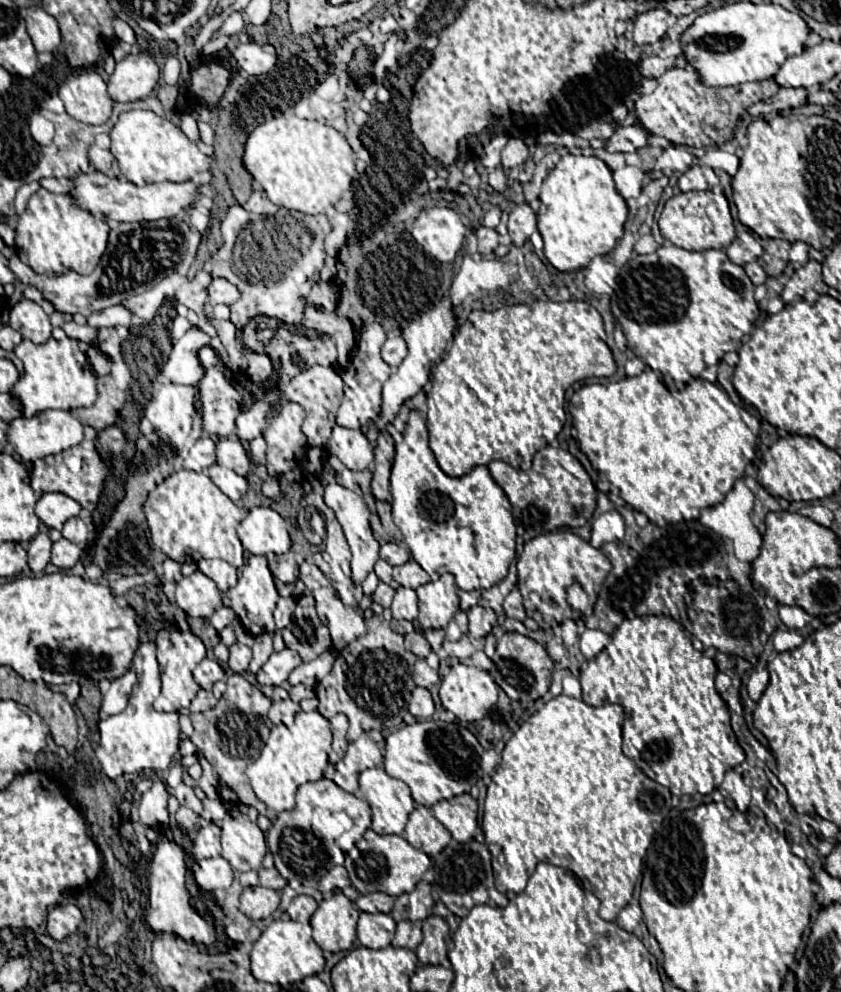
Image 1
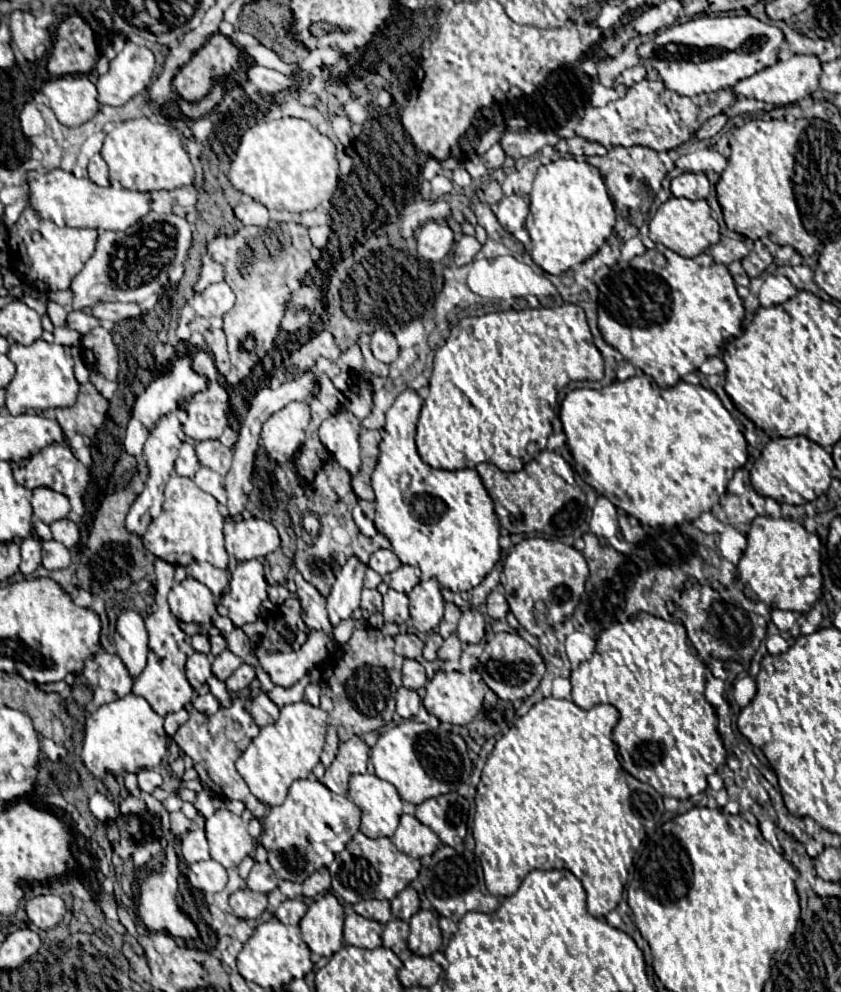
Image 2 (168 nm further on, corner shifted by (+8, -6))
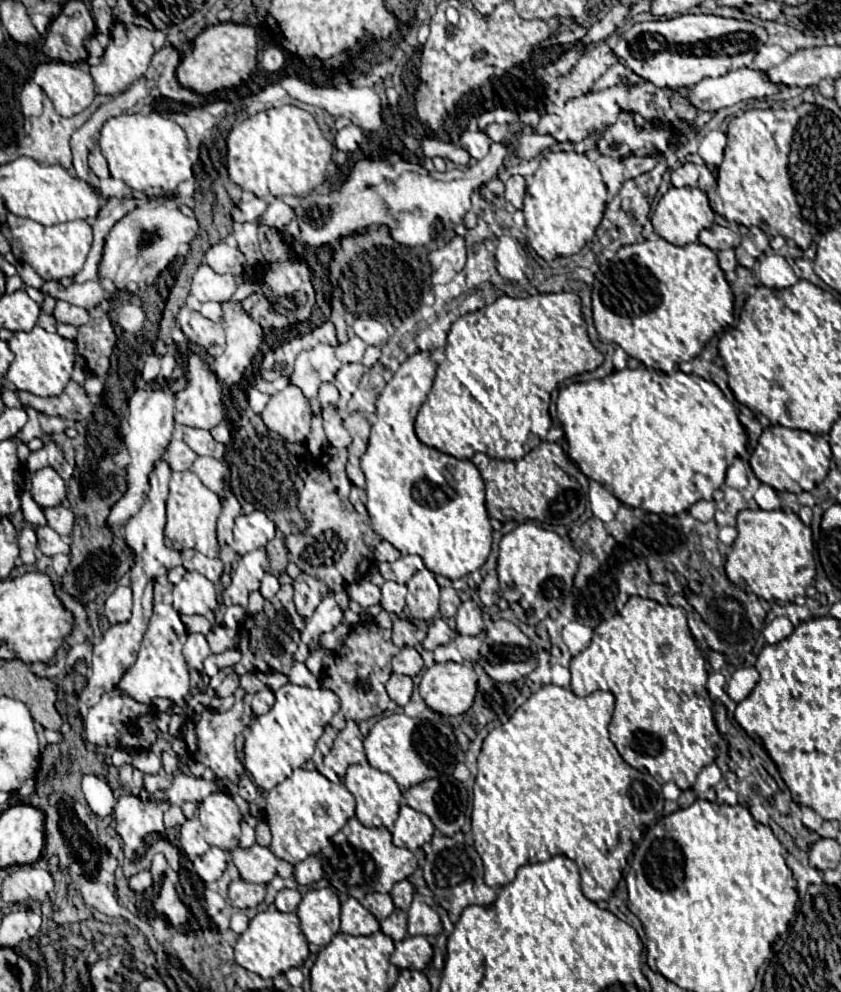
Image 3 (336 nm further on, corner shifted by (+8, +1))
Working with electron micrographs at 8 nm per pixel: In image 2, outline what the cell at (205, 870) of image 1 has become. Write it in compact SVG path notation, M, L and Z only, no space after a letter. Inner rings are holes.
M205 860L205 862L195 862L189 866L189 882L203 892L221 892L227 884L227 870L215 862L215 860Z

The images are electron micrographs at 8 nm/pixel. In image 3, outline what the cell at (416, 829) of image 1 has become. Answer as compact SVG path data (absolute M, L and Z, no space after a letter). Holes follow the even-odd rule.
M403 805L391 835L397 847L407 847L409 851L417 851L419 847L431 841L433 831L435 827L427 815L411 809L409 805Z

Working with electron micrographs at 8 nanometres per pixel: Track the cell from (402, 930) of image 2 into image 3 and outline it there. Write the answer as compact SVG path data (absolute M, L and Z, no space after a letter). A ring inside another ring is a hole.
M395 909L387 919L381 921L381 931L393 941L403 941L407 937L407 913Z

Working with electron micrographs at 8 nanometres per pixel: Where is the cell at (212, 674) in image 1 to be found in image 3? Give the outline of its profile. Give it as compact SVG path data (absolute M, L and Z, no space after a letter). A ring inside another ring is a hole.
M191 633L183 645L183 655L185 655L185 661L189 665L189 669L195 669L195 671L203 671L203 661L211 655L211 649L205 641L205 635L201 633Z

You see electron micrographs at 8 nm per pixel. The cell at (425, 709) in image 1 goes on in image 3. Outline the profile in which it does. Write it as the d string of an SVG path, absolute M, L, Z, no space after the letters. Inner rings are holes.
M393 675L389 681L387 681L387 693L391 697L391 701L395 701L399 707L405 707L411 699L411 693L413 693L413 681L411 677L407 675Z

